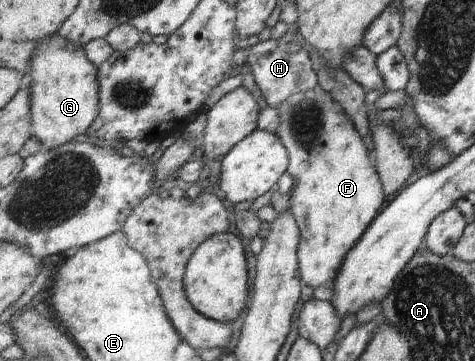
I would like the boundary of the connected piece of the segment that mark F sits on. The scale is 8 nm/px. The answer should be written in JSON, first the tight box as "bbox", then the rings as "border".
{"bbox":[276,84,390,289],"border":[[[319,84],[314,90],[293,94],[276,108],[280,120],[276,134],[291,156],[287,170],[294,180],[290,192],[290,208],[301,230],[298,268],[302,272],[304,284],[312,289],[328,283],[333,284],[348,252],[363,238],[372,221],[384,208],[386,199],[390,198],[373,165],[374,154],[370,154],[367,144],[356,130],[351,118],[345,111],[337,109],[337,104],[329,91]]]}

